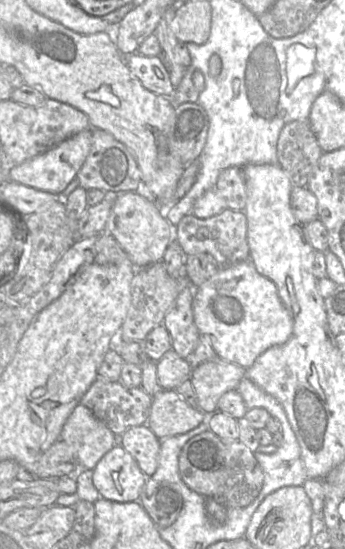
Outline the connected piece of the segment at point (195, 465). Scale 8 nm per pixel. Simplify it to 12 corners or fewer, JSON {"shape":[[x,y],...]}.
{"shape":[[211,430],[179,456],[191,490],[226,508],[264,482],[254,452]]}

